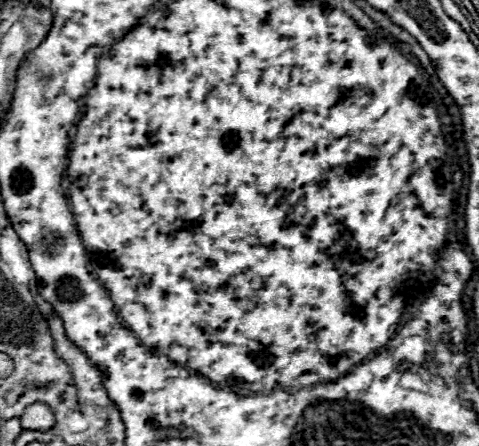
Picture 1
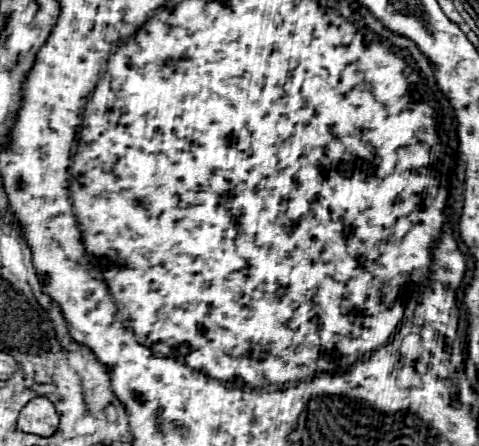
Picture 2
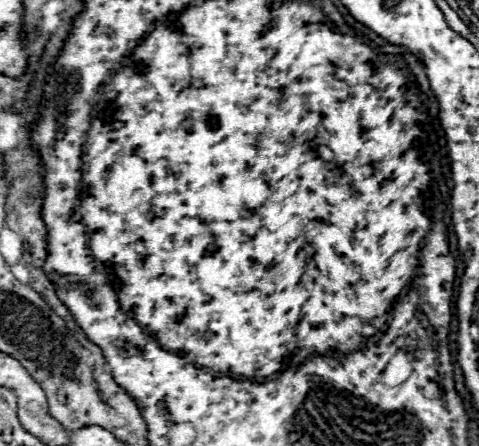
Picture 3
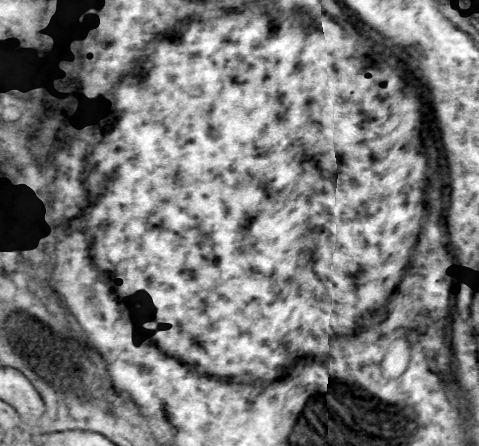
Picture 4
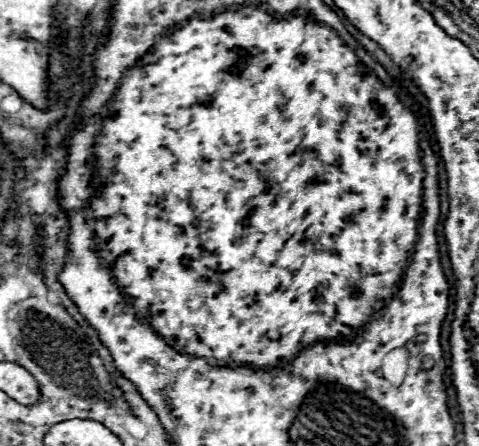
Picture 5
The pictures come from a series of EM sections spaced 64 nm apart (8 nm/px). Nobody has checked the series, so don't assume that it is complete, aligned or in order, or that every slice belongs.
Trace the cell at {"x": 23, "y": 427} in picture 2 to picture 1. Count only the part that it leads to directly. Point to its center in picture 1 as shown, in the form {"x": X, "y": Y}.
{"x": 38, "y": 417}

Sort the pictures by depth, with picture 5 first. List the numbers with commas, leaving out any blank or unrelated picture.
5, 4, 3, 2, 1

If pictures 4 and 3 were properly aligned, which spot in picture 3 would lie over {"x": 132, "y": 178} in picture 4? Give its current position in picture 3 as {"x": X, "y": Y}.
{"x": 132, "y": 169}

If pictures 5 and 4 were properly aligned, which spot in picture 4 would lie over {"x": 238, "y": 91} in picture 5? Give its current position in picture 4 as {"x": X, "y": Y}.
{"x": 238, "y": 100}

